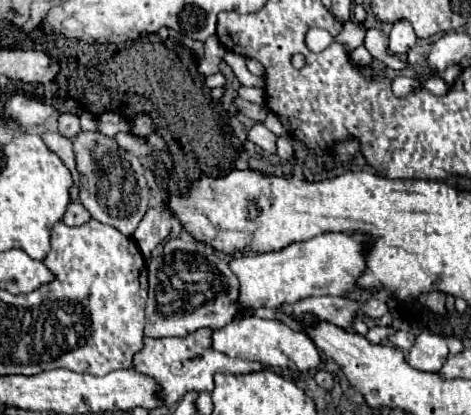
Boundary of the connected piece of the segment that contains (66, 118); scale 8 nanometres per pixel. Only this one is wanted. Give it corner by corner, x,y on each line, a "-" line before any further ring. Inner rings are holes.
62,113
58,119
58,127
60,127
62,137
76,137
80,133
80,119
78,115

